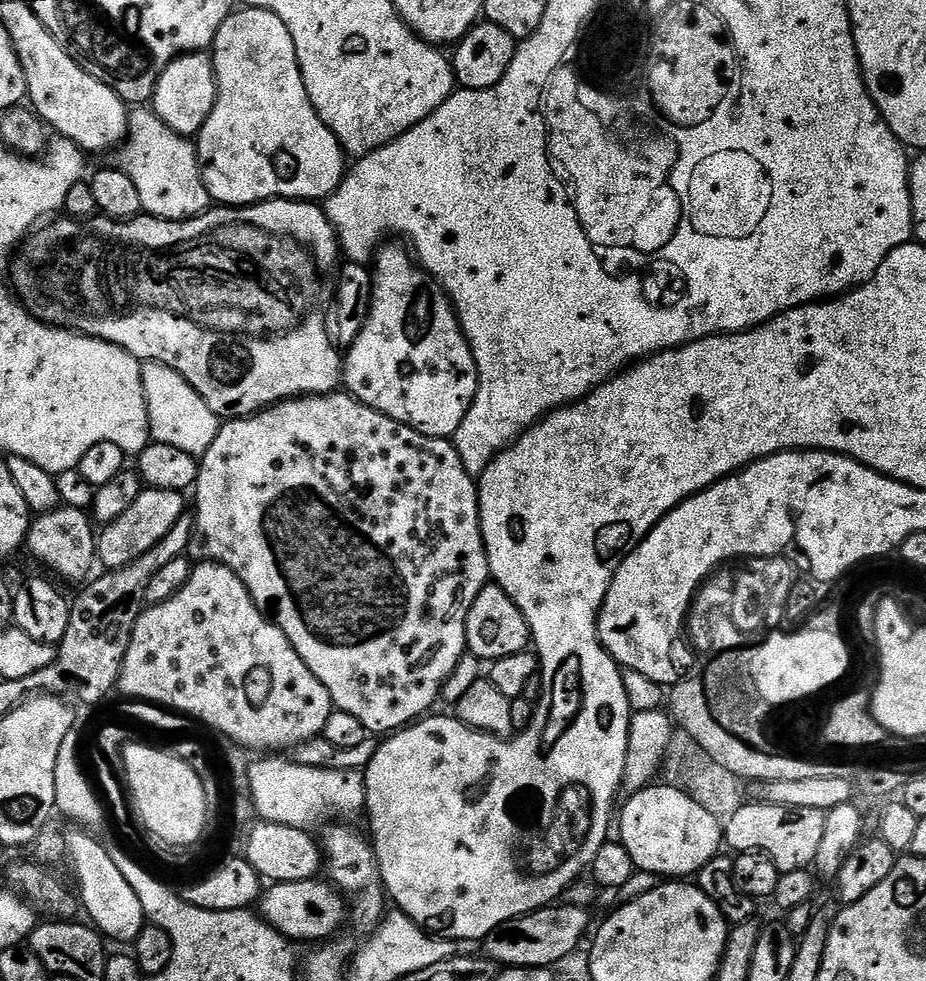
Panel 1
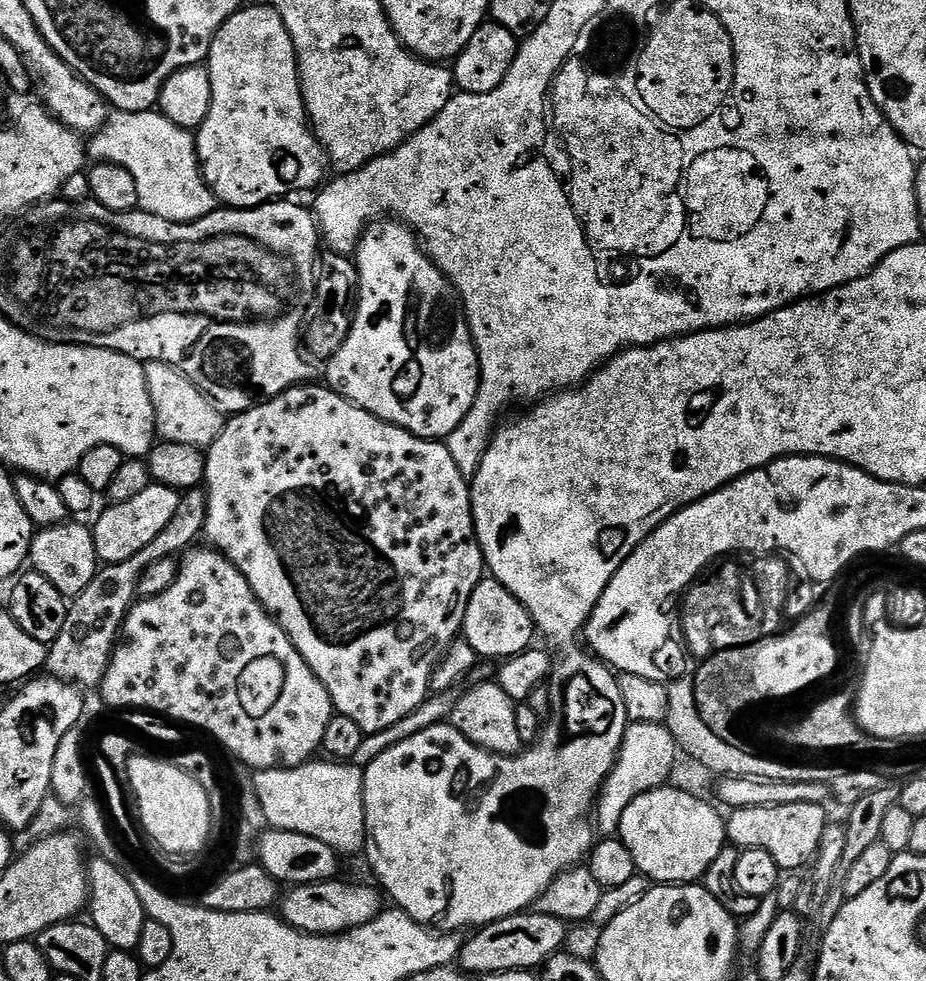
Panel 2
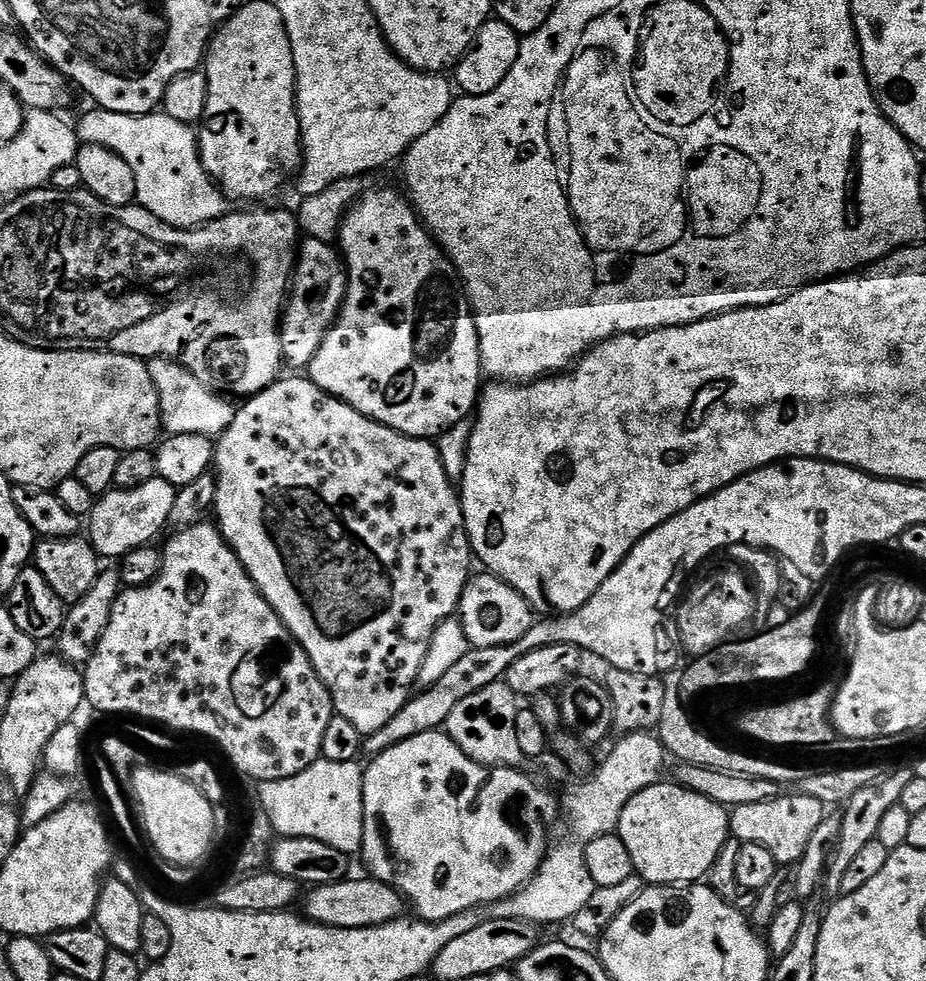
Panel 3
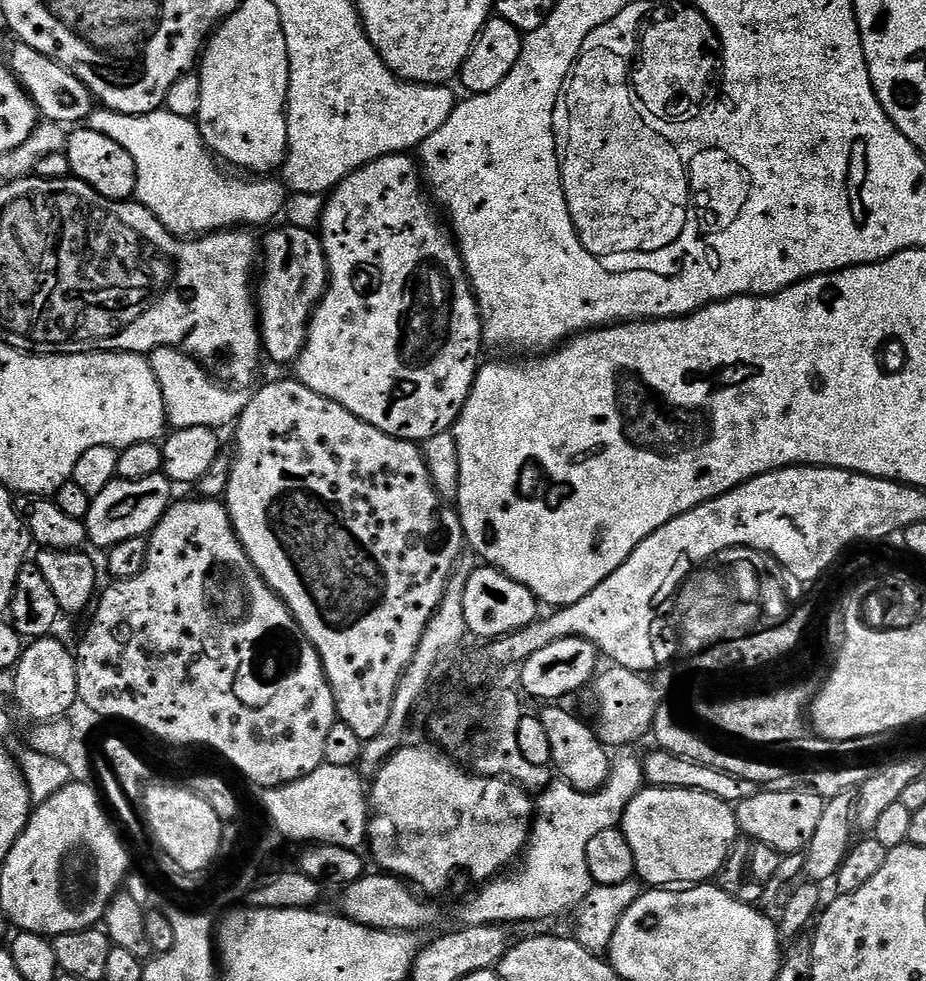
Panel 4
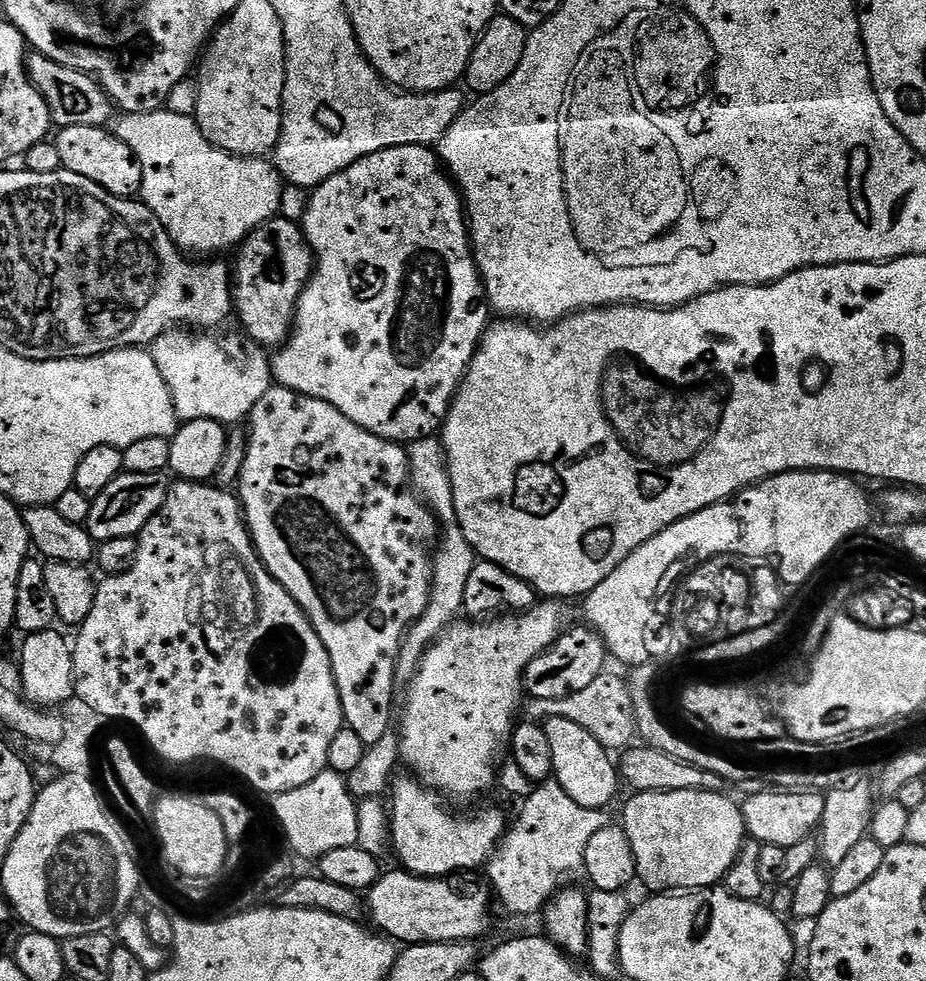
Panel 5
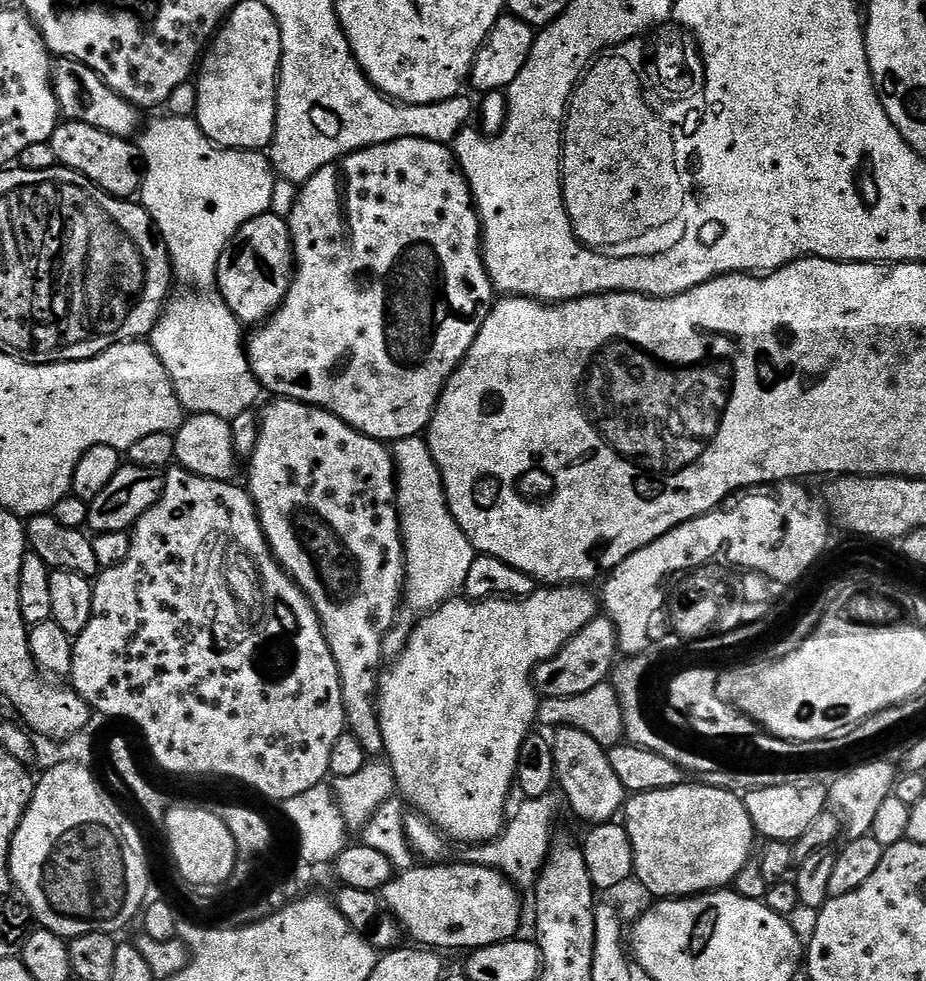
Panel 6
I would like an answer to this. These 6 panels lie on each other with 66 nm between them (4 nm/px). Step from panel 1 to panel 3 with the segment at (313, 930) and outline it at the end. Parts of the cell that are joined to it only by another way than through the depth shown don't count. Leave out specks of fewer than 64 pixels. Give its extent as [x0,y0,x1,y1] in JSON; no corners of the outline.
[302,878,406,928]

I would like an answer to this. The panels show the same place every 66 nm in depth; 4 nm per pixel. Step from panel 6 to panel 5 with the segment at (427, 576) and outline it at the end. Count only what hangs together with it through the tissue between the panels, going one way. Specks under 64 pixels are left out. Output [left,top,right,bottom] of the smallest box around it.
[395,436,478,692]

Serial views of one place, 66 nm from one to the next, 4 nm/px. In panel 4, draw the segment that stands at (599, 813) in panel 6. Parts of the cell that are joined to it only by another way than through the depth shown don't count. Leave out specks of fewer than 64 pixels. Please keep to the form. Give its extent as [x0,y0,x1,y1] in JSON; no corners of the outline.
[538,702,612,792]

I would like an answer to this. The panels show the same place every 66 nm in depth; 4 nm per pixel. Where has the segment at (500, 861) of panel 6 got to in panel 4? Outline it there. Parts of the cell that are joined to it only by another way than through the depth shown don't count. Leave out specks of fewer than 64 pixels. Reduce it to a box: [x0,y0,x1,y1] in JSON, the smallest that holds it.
[463,755,645,926]

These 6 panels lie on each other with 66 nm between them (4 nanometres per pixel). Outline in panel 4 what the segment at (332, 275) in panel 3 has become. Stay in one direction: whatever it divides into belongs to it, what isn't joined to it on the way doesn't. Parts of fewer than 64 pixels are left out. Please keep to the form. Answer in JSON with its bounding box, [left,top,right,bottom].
[254,227,328,366]

